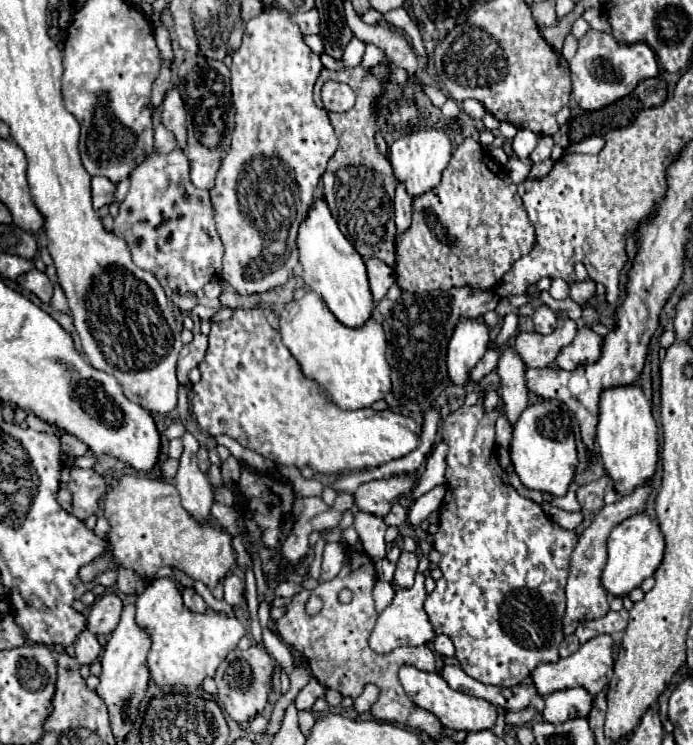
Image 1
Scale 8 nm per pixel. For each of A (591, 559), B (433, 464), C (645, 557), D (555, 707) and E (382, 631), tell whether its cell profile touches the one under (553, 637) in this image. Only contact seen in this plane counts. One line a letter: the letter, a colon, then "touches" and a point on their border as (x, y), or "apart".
A: touches (565, 586)
B: touches (445, 457)
C: apart
D: apart
E: touches (428, 616)

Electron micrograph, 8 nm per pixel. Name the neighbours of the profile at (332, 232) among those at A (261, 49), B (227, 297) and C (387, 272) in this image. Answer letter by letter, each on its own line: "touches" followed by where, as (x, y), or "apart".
A: touches (297, 232)
B: apart
C: touches (368, 284)

